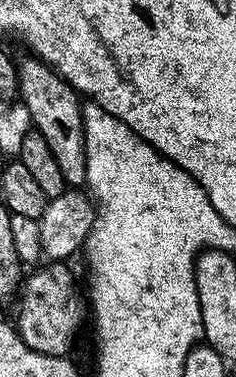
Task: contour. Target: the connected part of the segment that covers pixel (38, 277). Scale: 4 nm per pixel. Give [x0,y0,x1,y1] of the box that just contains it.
[17,261,87,356]

